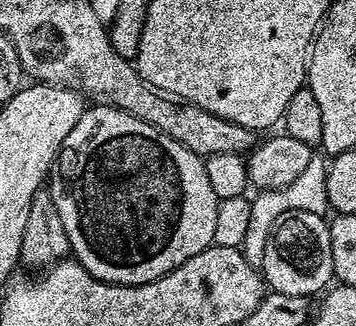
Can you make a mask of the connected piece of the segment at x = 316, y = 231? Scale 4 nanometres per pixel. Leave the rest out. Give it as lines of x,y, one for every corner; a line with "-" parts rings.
303,211
281,215
270,231
260,271
265,286
276,293
314,297
325,292
334,279
329,222
321,215

